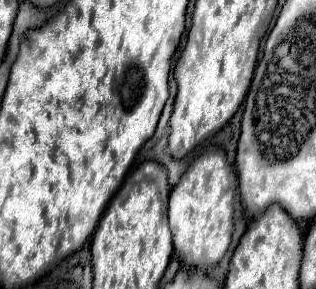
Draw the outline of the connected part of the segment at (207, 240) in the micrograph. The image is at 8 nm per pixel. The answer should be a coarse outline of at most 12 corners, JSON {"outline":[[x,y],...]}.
{"outline":[[223,149],[199,155],[169,197],[175,255],[217,265],[233,233]]}

